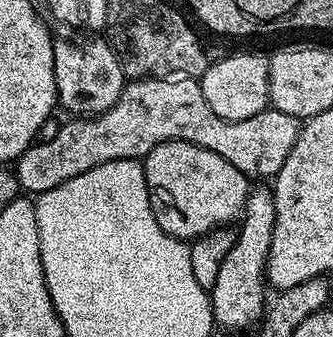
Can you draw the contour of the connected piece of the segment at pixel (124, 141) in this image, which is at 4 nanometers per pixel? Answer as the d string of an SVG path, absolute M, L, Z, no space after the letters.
M181 75L131 80L114 106L97 115L82 115L70 120L72 121L67 120L62 124L53 140L37 142L18 156L16 162L18 183L27 194L37 195L44 191L52 191L52 187L60 187L60 183L68 183L68 179L76 179L76 175L84 175L84 171L100 167L100 163L144 159L161 141L187 141L199 145L208 151L216 151L216 155L228 159L228 163L232 163L236 171L245 173L251 179L257 177L273 179L277 177L280 167L284 167L284 159L288 159L300 128L299 118L284 115L284 111L273 107L266 108L260 115L252 115L252 119L239 121L220 119L220 115L216 115L212 107L208 107L201 84L195 78Z

